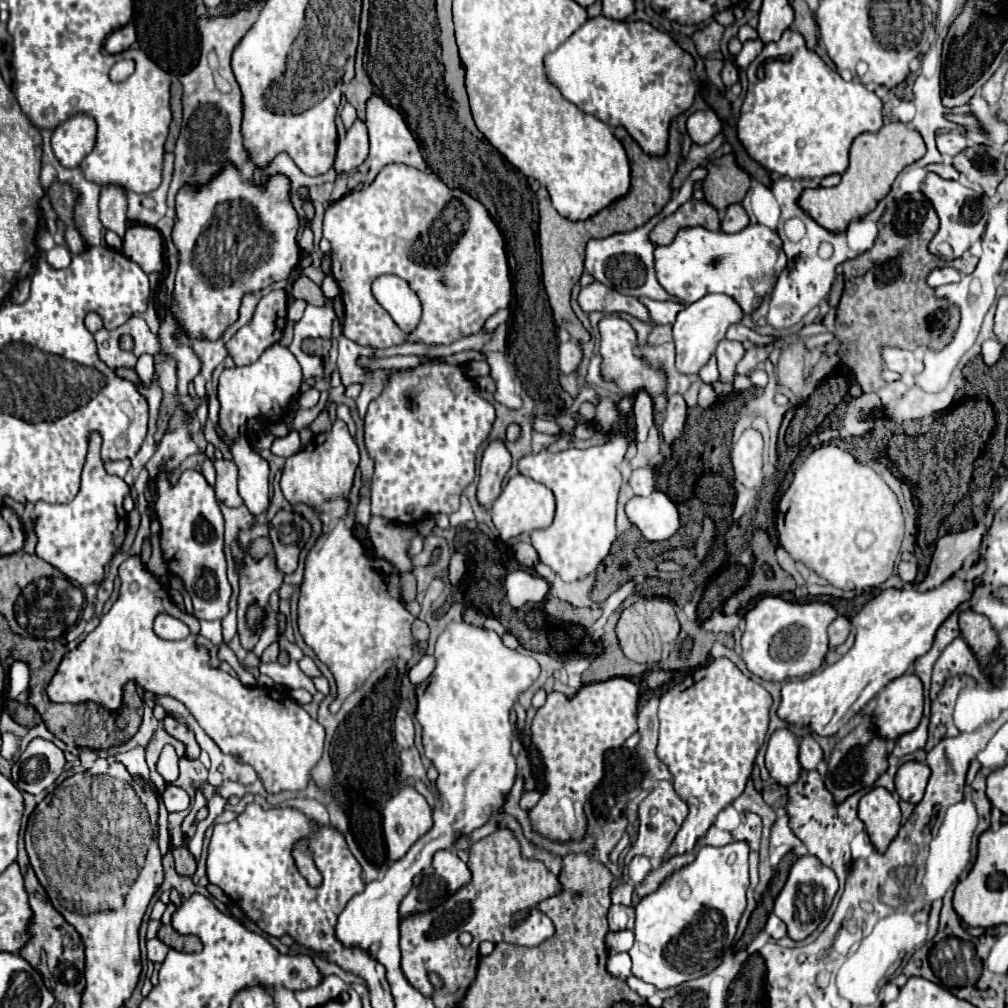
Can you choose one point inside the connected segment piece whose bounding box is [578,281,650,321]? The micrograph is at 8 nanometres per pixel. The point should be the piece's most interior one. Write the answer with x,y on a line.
595,297

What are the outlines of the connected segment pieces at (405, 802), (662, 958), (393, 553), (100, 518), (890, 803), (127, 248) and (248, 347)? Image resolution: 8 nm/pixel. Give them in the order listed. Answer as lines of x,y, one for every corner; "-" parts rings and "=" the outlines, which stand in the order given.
402,787
382,811
382,829
388,857
398,861
432,829
432,809
414,787
=
730,843
724,847
704,845
692,863
674,871
662,881
662,885
640,899
636,905
636,943
628,951
632,957
632,975
646,983
656,985
656,989
670,989
684,981
702,977
712,971
732,947
738,921
746,909
746,889
748,889
748,845
=
372,515
368,523
368,535
374,545
376,557
390,561
400,573
412,569
412,561
406,549
410,539
416,535
414,527
396,525
396,523
390,523
388,519
=
92,435
88,459
84,464
80,488
74,501
66,505
58,503
36,503
36,555
56,567
66,579
80,583
82,587
90,583
100,583
104,579
106,565
118,553
126,535
126,519
122,501
130,493
124,479
112,477
104,471
100,459
100,435
=
874,787
860,799
858,817
864,821
874,849
884,853
900,829
898,801
884,787
=
144,225
128,227
122,253
136,261
146,273
160,273
166,269
162,235
154,227
=
274,289
266,293
252,315
252,319
234,333
234,337
226,343
228,355
234,363
250,365
256,361
270,345
282,339
282,331
286,327
286,291

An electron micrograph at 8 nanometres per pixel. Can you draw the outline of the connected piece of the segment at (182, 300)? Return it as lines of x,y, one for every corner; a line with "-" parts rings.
236,167
222,169
212,183
192,189
182,187
176,197
176,225
172,231
174,245
178,247
178,271
172,311
180,321
180,327
188,337
208,337
218,339
230,323
238,319
240,301
250,291
260,291
274,281
290,277
300,261
300,247
296,243
298,235
298,215
288,201
290,181
284,175
272,177
266,189
244,183

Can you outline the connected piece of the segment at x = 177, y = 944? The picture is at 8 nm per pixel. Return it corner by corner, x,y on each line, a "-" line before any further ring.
162,925
158,929
158,935
156,935
160,941
164,941
168,947
176,949
176,951
186,951
188,949
188,937
176,933
170,925

